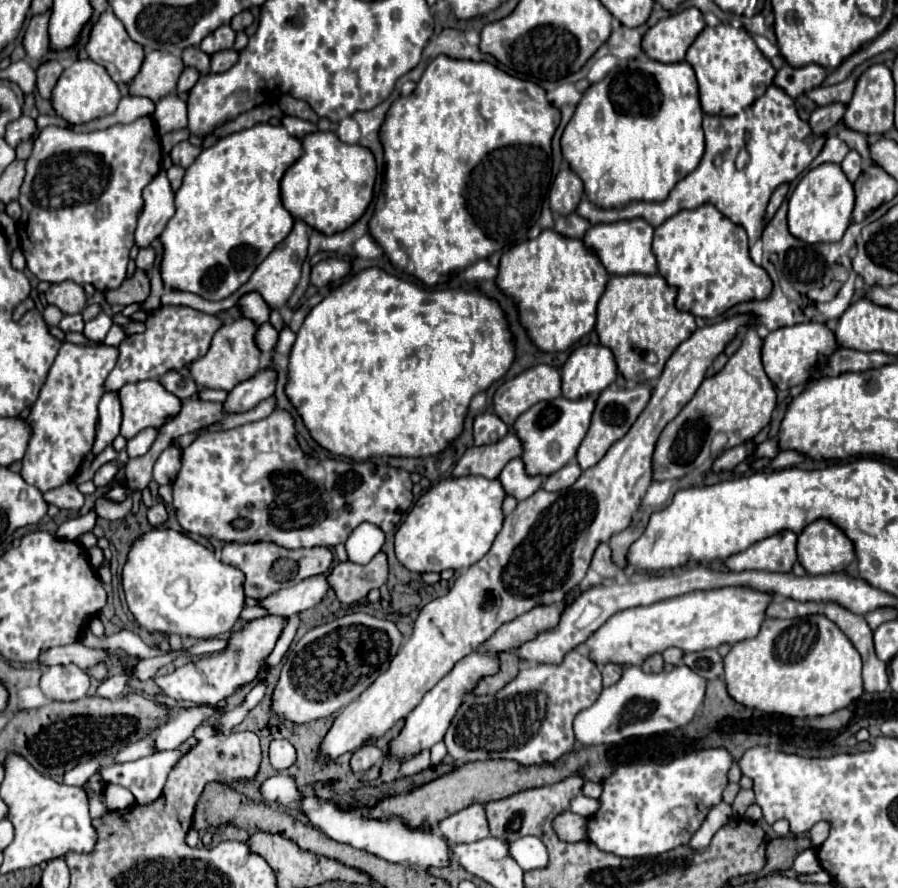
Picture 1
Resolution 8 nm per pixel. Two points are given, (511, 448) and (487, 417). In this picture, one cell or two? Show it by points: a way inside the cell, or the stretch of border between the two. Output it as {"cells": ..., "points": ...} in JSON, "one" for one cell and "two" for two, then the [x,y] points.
{"cells":"two","points":[[474,446],[495,444],[502,440],[509,431]]}

